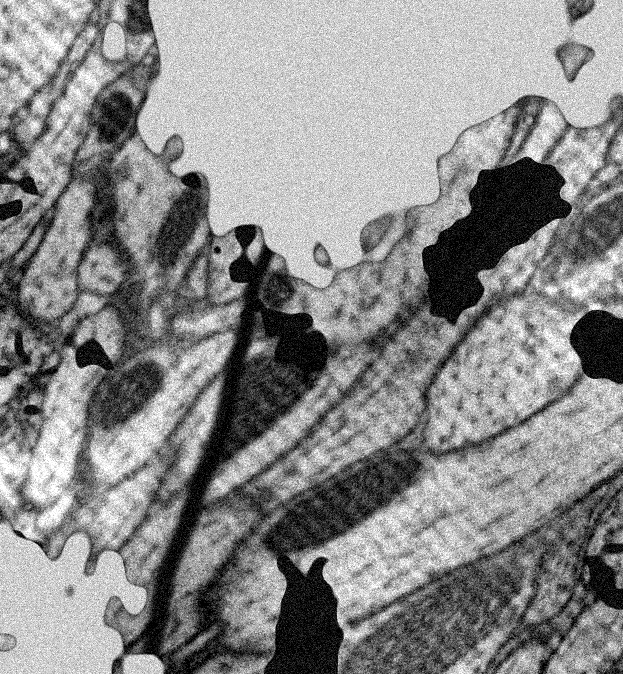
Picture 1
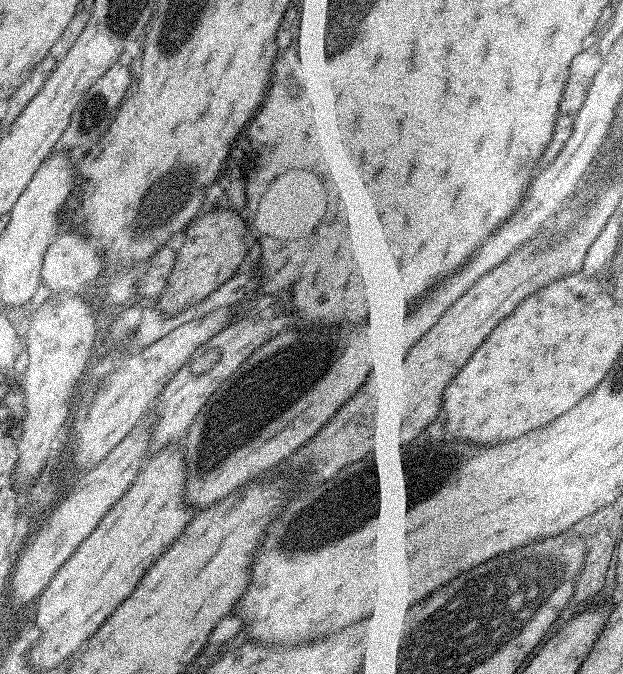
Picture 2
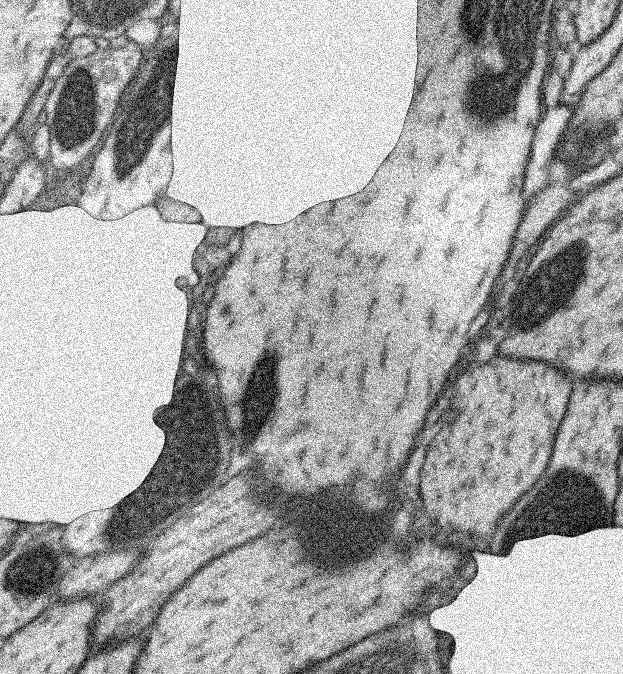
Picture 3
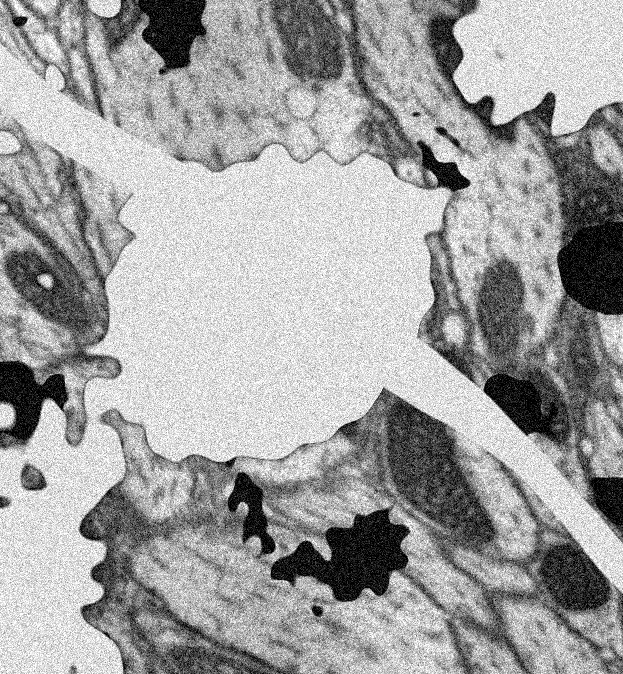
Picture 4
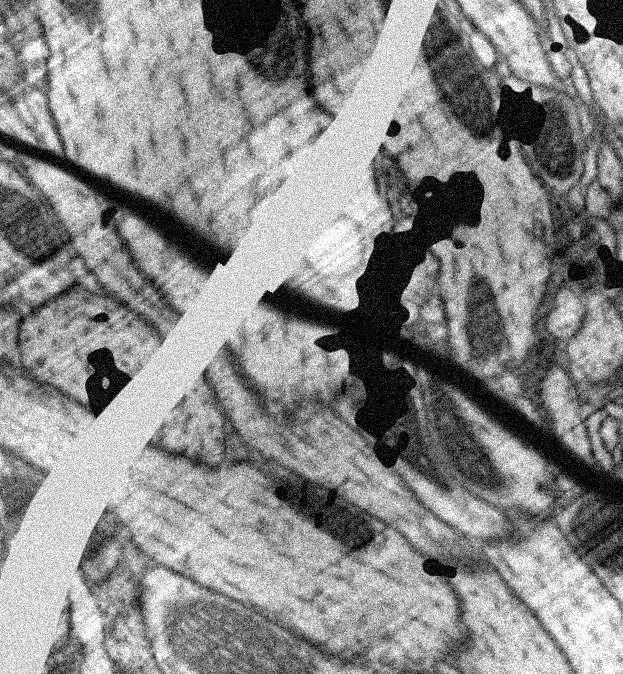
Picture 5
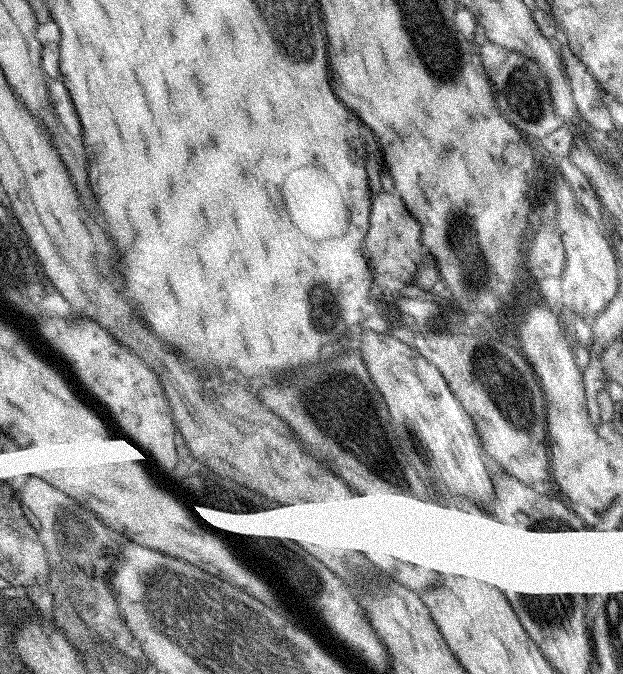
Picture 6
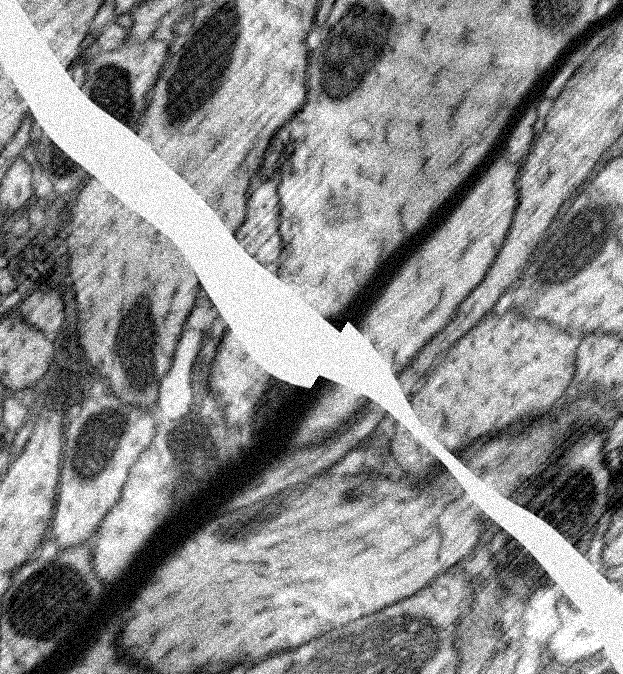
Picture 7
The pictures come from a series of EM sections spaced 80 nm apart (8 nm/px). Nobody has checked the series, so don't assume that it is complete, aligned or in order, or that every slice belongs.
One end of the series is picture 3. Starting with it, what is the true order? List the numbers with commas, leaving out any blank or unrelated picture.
3, 4, 7, 5, 6, 1, 2

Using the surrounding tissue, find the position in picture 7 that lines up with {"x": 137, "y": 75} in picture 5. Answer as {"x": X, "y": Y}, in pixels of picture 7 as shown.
{"x": 490, "y": 75}

